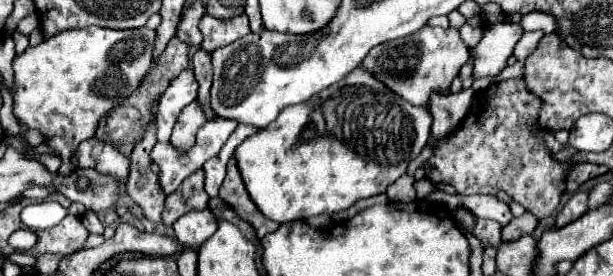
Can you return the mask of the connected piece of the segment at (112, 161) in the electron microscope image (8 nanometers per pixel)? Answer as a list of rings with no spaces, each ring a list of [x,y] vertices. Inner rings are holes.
[[[92,137],[88,141],[82,141],[72,157],[76,157],[78,169],[96,169],[104,175],[112,175],[120,183],[118,191],[120,193],[126,191],[130,161],[110,143],[104,143],[104,141],[98,141],[96,137]]]

